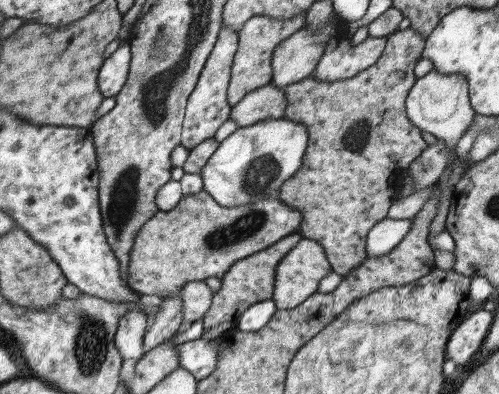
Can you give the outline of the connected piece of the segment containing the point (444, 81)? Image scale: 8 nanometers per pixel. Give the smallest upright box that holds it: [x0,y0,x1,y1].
[405,67,476,236]

